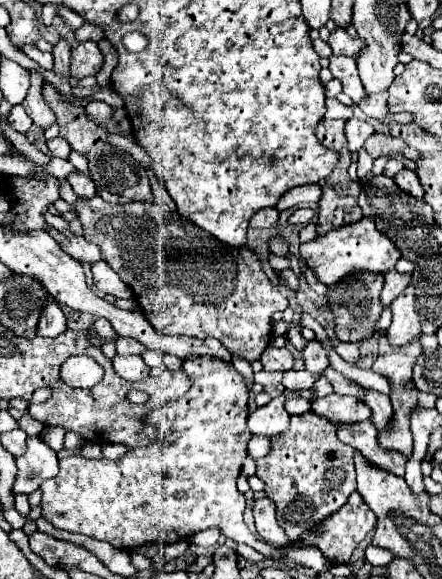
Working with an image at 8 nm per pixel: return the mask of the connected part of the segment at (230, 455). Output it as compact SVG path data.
M186 357L182 371L190 377L190 389L176 399L164 401L160 407L152 409L142 421L158 429L158 439L148 447L128 449L118 461L110 459L86 459L82 455L66 457L60 461L60 473L52 479L42 481L42 517L50 521L56 529L70 533L82 533L98 541L106 541L122 551L132 551L146 543L172 545L180 539L204 529L220 529L224 537L236 543L246 543L262 555L270 557L272 545L258 541L242 521L246 507L244 495L236 489L236 479L242 473L246 455L246 445L252 439L248 431L248 385L244 377L234 369L232 363L218 357Z

